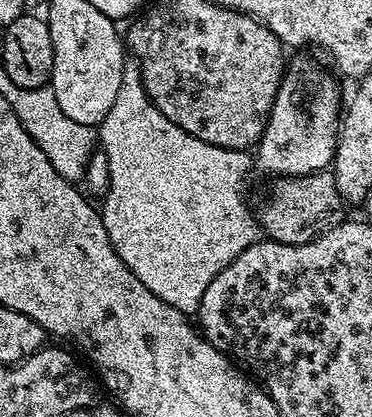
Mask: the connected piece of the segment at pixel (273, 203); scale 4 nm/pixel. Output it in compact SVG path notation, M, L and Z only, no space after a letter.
M322 171L302 177L283 177L269 193L269 206L261 213L268 240L284 245L302 245L346 220L347 202L335 183L332 172Z

